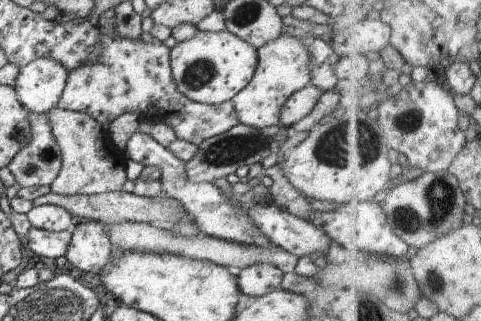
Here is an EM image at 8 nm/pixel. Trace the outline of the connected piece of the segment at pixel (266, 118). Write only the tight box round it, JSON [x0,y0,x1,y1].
[231,31,312,129]

